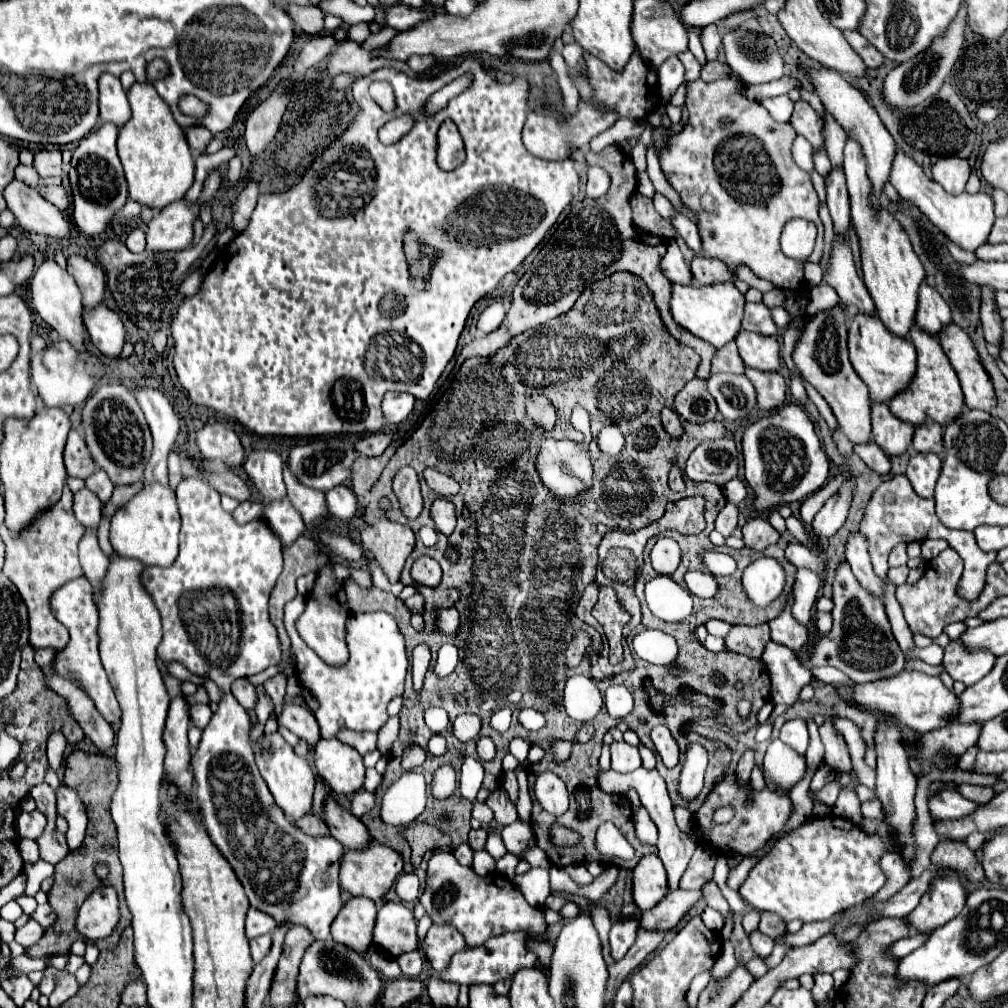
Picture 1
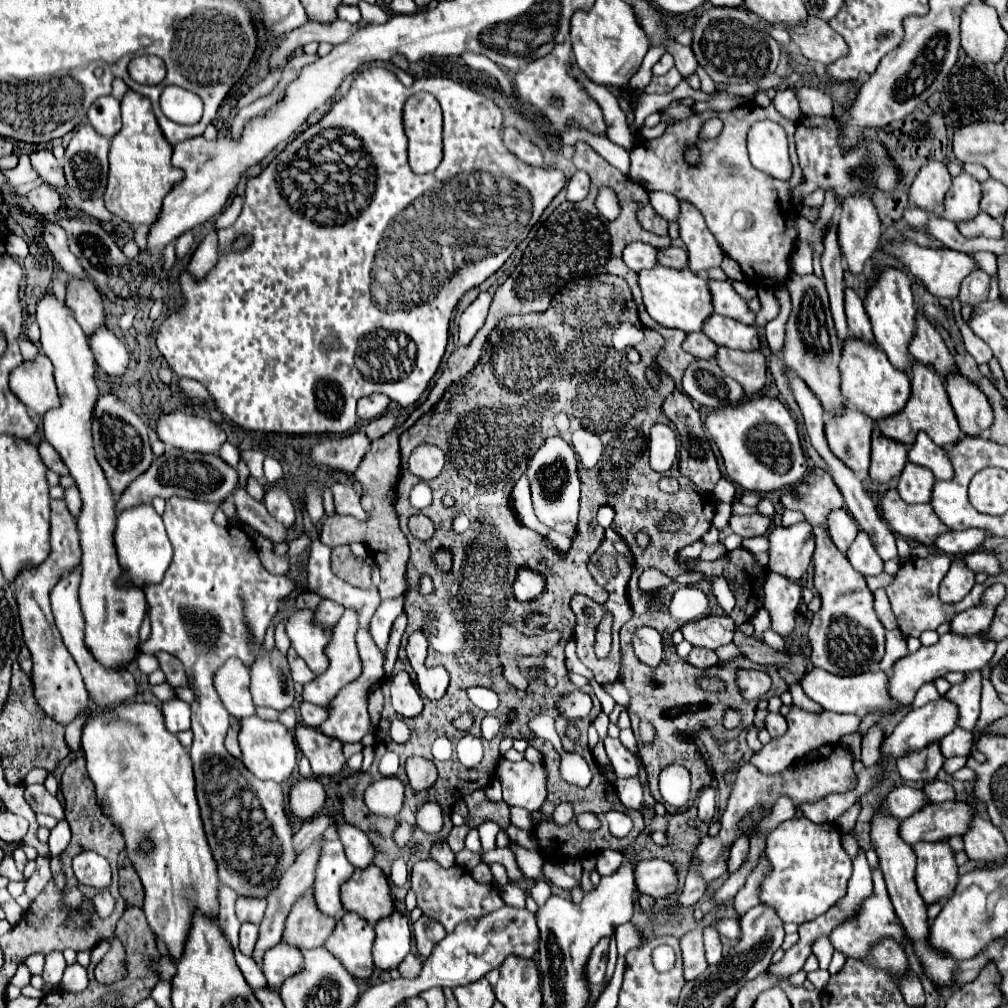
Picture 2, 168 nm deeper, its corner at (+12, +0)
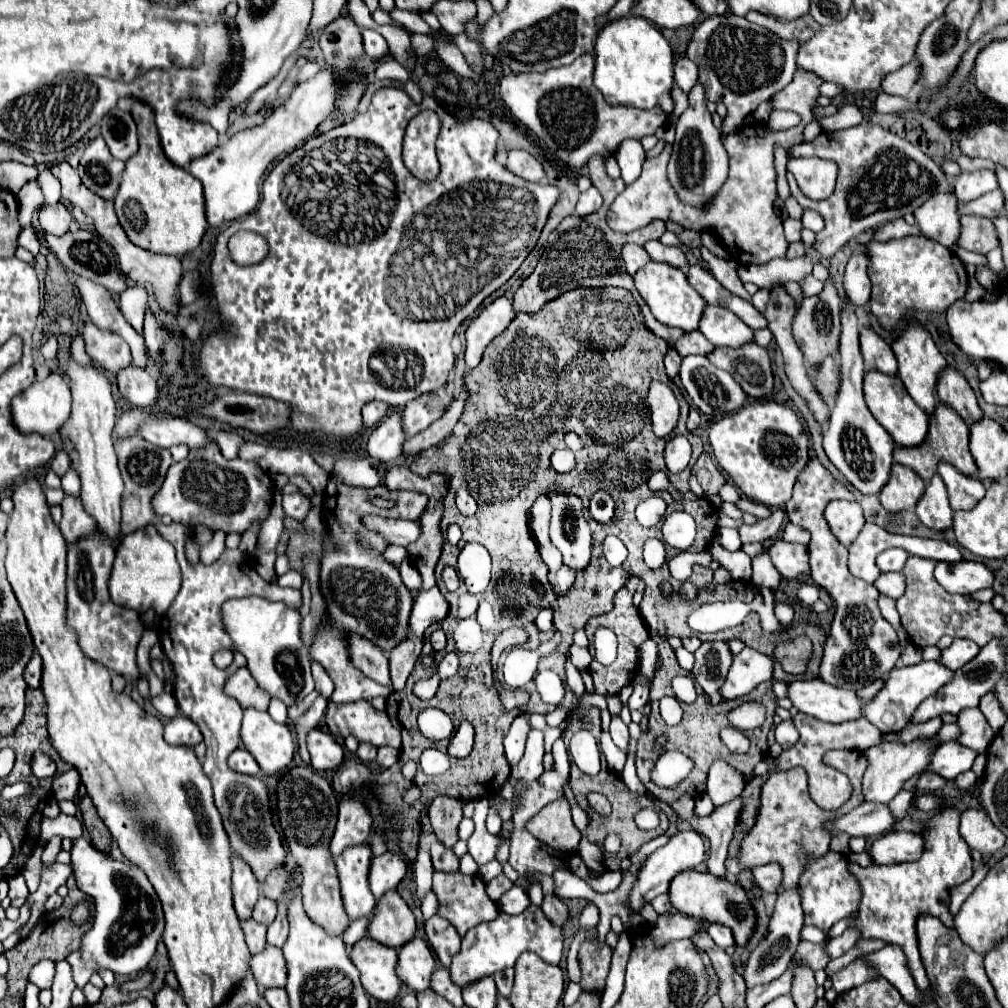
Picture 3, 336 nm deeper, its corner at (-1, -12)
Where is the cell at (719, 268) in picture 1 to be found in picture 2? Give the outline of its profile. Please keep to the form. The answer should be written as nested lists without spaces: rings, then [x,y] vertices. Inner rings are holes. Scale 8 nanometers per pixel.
[[[680,246],[658,248],[658,264],[666,268],[684,268],[688,262],[688,252]]]

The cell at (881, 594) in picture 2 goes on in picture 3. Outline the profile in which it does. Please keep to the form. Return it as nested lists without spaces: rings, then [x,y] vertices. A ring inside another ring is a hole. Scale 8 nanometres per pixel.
[[[889,572],[889,574],[881,574],[877,578],[875,588],[881,594],[887,594],[889,598],[901,598],[905,594],[905,576],[901,572]]]

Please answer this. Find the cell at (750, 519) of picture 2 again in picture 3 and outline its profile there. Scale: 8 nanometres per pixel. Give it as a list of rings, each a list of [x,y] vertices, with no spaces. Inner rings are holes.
[[[775,510],[769,518],[765,520],[757,520],[751,526],[741,526],[739,528],[739,536],[743,544],[749,542],[765,542],[765,540],[773,540],[779,530],[781,530],[781,522],[783,522],[783,510]]]

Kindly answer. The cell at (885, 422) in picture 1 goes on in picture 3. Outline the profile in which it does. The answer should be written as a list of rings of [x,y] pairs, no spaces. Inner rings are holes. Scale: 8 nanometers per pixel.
[[[893,464],[889,482],[881,488],[879,500],[887,512],[901,512],[905,508],[915,506],[923,490],[925,482],[917,476],[917,472],[901,464]]]

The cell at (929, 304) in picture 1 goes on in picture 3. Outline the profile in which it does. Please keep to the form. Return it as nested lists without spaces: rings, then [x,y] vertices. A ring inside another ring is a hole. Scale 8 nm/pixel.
[[[947,364],[947,368],[943,368],[937,378],[937,396],[941,402],[953,406],[967,424],[983,418],[983,410],[977,404],[973,388],[969,386],[967,378],[951,364]]]

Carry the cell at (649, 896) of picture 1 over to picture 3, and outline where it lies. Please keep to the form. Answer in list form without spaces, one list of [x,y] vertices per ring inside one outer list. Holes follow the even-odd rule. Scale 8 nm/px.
[[[685,870],[685,872],[677,874],[669,886],[669,898],[671,898],[671,906],[687,916],[703,918],[709,922],[721,922],[721,924],[729,926],[733,930],[735,942],[741,946],[747,944],[747,940],[755,928],[755,922],[757,922],[755,910],[747,898],[745,890],[739,884],[731,884],[729,880],[721,880],[707,872],[701,874],[695,870]]]

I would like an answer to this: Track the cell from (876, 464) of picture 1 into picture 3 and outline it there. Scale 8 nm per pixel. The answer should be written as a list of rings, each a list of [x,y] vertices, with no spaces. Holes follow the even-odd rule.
[[[843,298],[843,312],[841,312],[841,386],[837,402],[831,410],[831,424],[823,438],[823,448],[835,468],[863,494],[879,494],[879,490],[889,480],[891,464],[893,464],[893,438],[881,428],[881,424],[871,416],[865,400],[863,400],[863,356],[859,348],[859,324],[853,312],[853,304],[849,298]]]

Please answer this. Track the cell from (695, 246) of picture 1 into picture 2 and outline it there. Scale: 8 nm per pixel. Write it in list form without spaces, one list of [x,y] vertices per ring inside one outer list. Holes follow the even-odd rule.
[[[727,255],[724,257],[724,272],[733,280],[743,280],[745,277],[739,264]]]

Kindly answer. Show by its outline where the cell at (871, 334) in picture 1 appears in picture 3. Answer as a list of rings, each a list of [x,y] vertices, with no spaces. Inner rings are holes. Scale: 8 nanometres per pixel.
[[[869,370],[863,380],[863,392],[865,392],[865,402],[867,402],[869,412],[891,434],[897,446],[917,446],[925,440],[929,416],[925,410],[913,404],[913,398],[909,396],[909,392],[905,392],[905,386],[901,384],[899,376],[889,376],[883,372]]]

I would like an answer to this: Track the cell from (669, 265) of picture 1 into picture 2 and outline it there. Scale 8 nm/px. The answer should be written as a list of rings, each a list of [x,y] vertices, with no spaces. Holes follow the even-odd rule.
[[[632,242],[622,252],[624,264],[632,268],[634,272],[640,272],[642,268],[656,266],[656,248],[644,242]]]

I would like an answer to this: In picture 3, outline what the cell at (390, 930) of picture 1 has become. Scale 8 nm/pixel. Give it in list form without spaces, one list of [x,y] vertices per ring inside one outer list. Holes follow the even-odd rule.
[[[413,936],[409,944],[401,946],[397,976],[413,992],[429,988],[429,976],[433,968],[435,968],[435,956],[431,954],[431,948],[423,942],[423,938]]]

